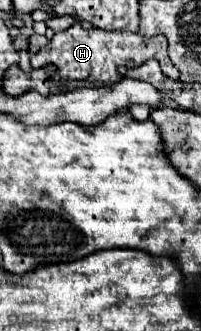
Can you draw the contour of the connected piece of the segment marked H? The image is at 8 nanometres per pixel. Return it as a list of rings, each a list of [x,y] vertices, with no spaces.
[[[74,23],[70,29],[54,33],[50,43],[32,55],[32,67],[40,69],[46,65],[56,65],[58,75],[62,79],[74,79],[74,81],[94,81],[94,83],[116,83],[118,67],[140,67],[148,59],[156,59],[162,67],[162,73],[170,79],[178,79],[178,69],[172,65],[168,57],[168,43],[164,35],[156,37],[144,37],[138,33],[124,33],[124,31],[102,31],[82,29],[80,23]]]

